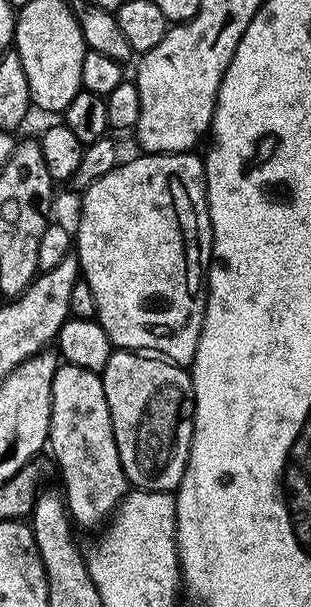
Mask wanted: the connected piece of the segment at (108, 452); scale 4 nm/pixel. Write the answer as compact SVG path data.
M59 363L56 378L52 378L52 422L48 452L54 455L58 463L58 472L62 475L61 491L71 521L75 525L83 524L86 528L97 529L128 491L124 466L116 450L112 414L108 410L108 398L104 398L104 386L99 373L84 370L84 366Z

